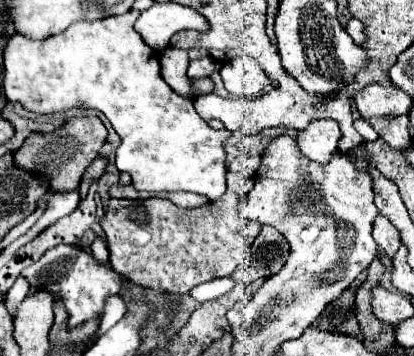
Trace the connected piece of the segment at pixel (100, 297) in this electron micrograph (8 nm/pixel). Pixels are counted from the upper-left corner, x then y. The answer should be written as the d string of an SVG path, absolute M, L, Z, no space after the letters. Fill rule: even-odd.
M57 245L49 249L37 263L27 267L21 275L27 277L29 283L35 285L37 289L49 289L55 297L63 299L69 313L69 327L81 325L91 317L101 317L105 297L121 293L123 291L121 283L125 279L107 265L99 265L87 251L71 245Z

